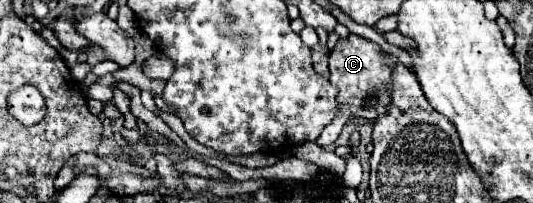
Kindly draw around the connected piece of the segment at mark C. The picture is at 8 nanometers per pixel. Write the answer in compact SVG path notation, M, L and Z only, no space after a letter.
M350 34L348 38L340 38L336 42L336 46L330 52L330 82L340 92L338 94L340 114L334 118L334 122L330 126L324 128L324 132L316 140L318 146L332 144L338 138L340 130L344 128L344 124L350 116L374 122L382 114L386 114L386 110L390 106L390 90L386 90L386 82L390 82L390 64L386 60L384 50L366 38Z

